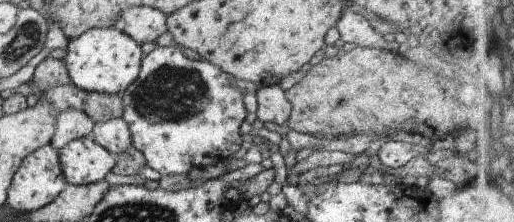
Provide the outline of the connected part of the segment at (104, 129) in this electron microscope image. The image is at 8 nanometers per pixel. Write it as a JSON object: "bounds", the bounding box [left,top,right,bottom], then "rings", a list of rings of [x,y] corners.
{"bounds":[91,117,132,155],"rings":[[[122,117],[95,124],[91,138],[113,155],[124,153],[132,145],[128,124]]]}

